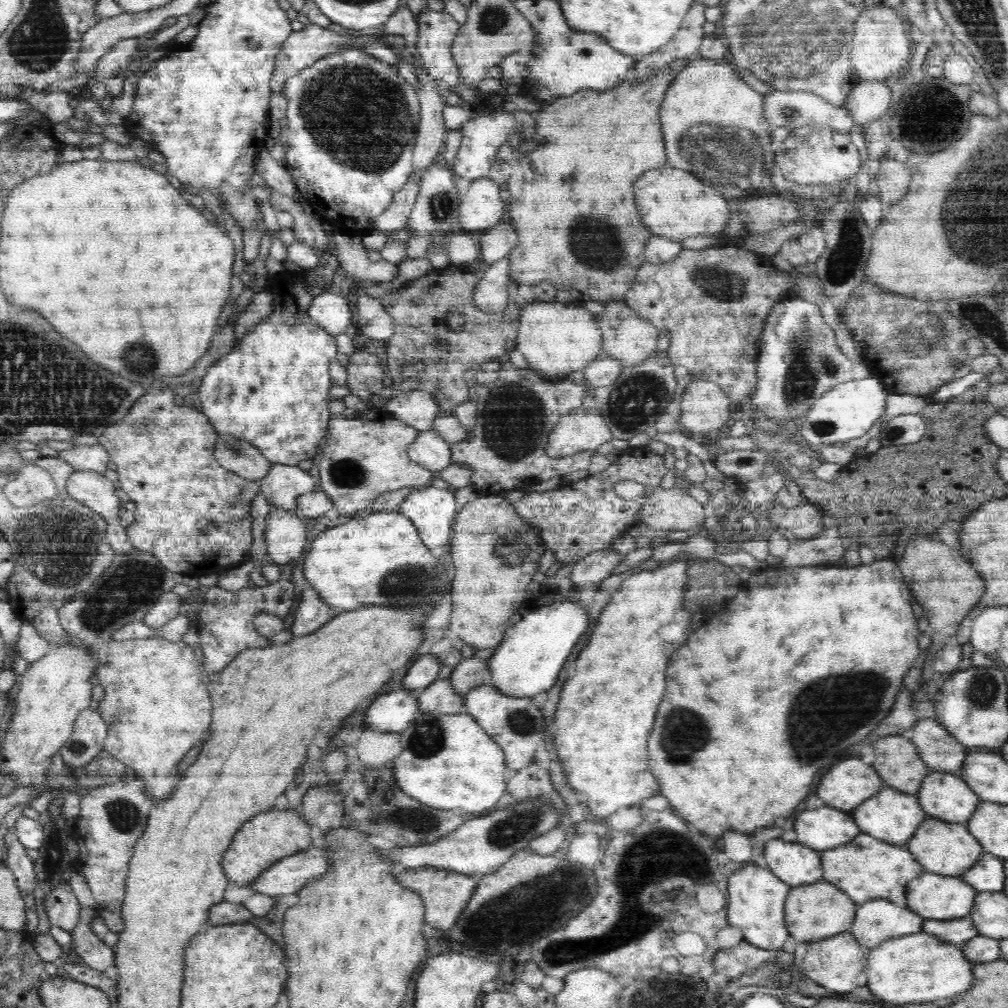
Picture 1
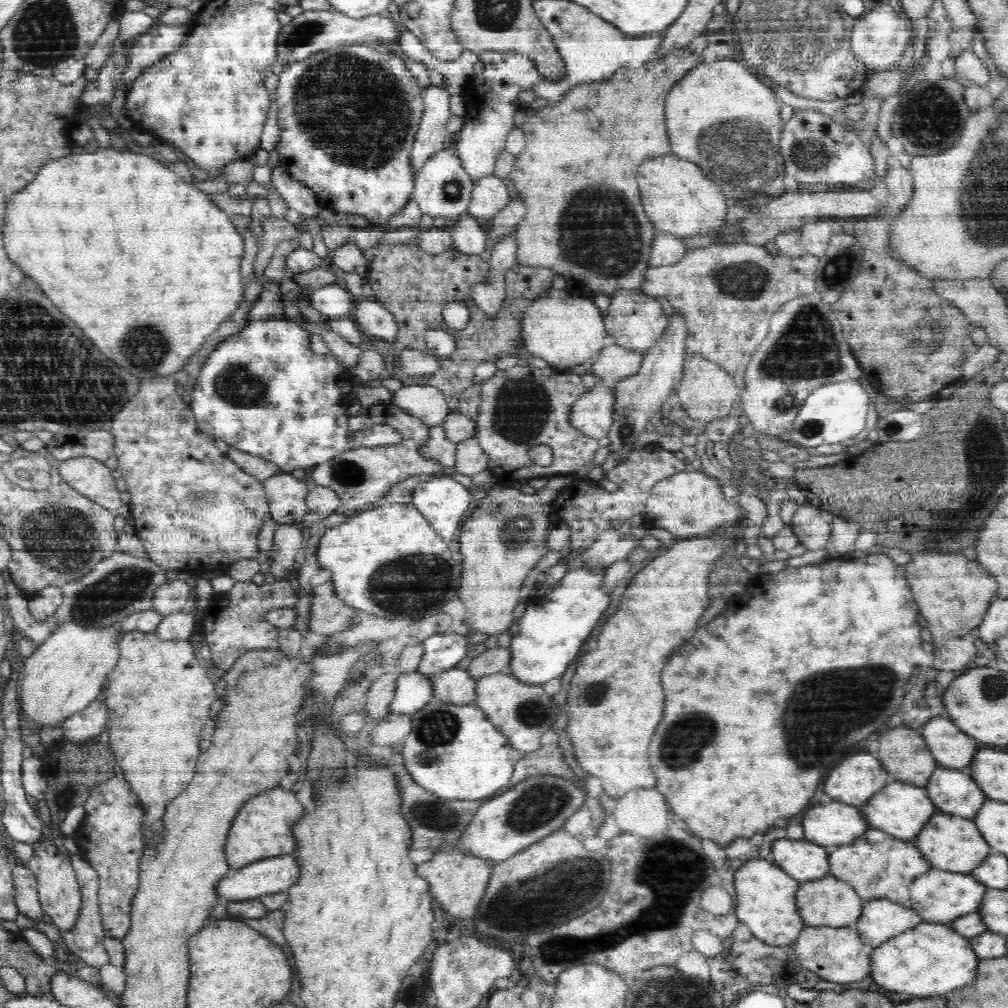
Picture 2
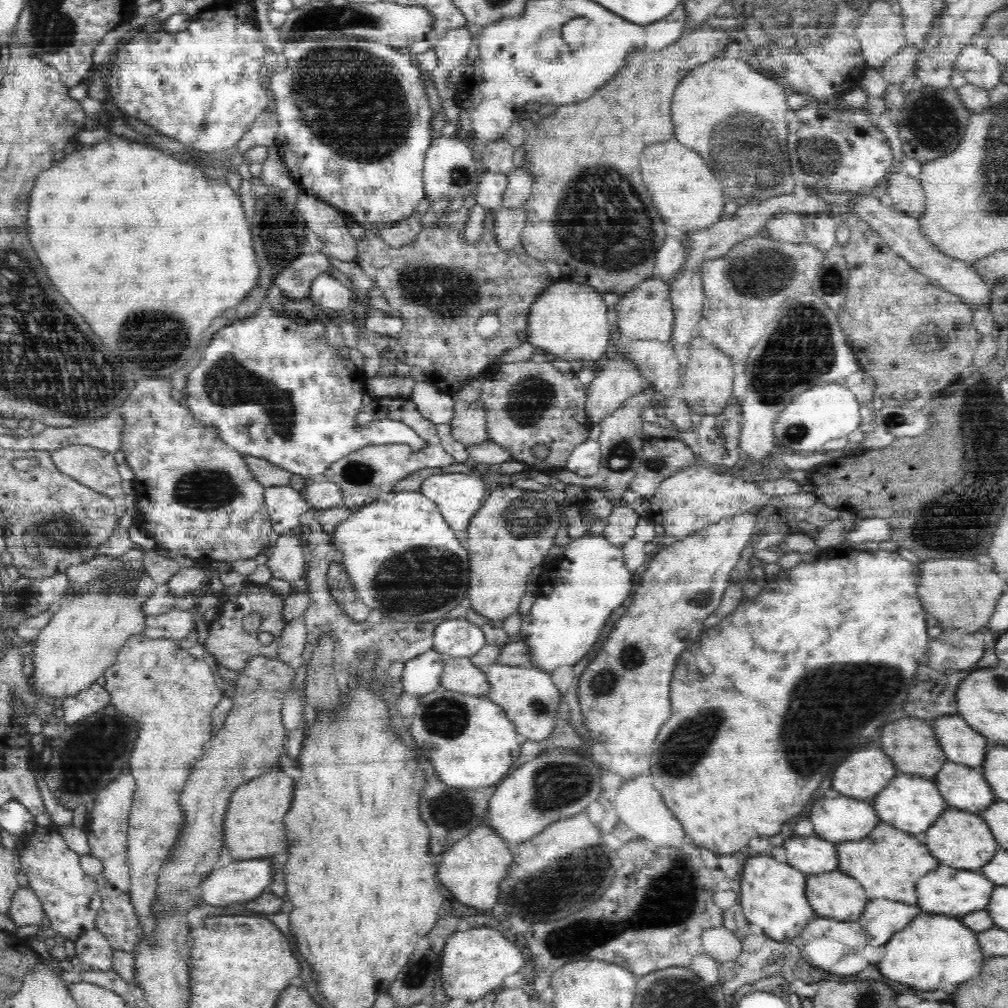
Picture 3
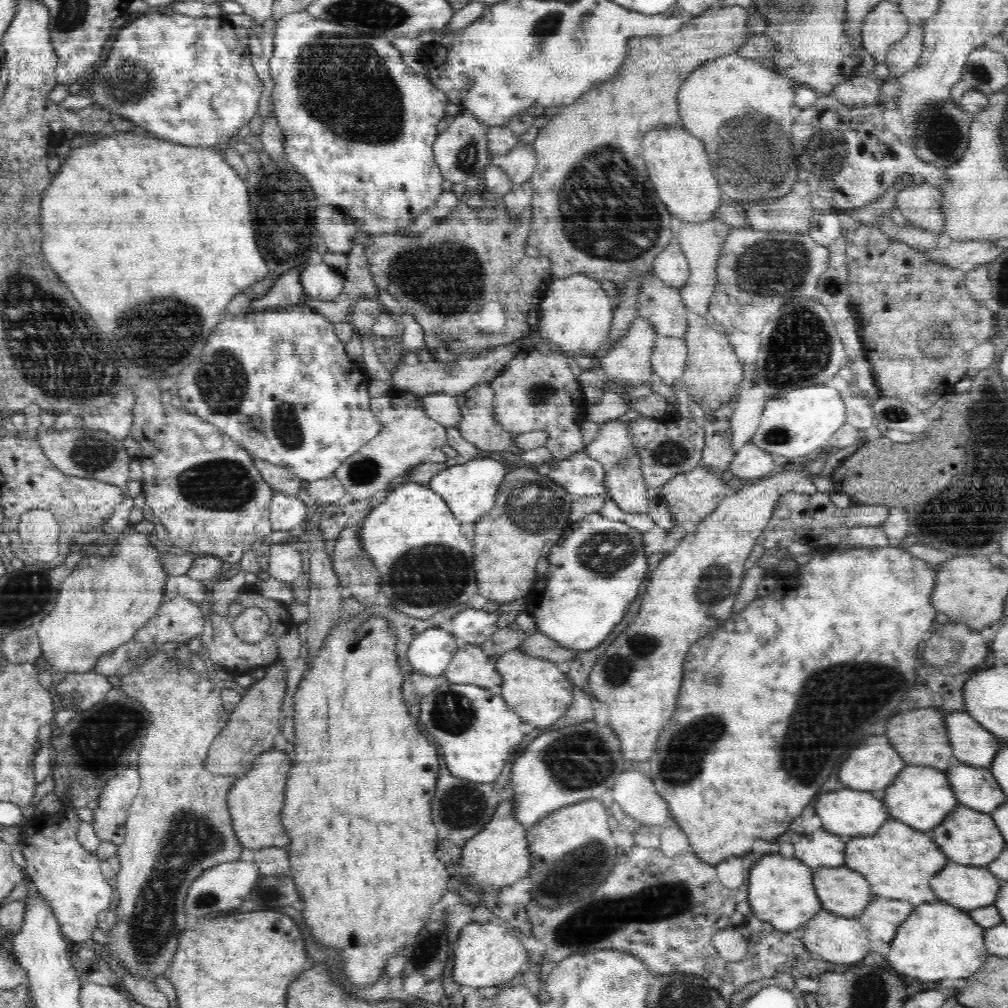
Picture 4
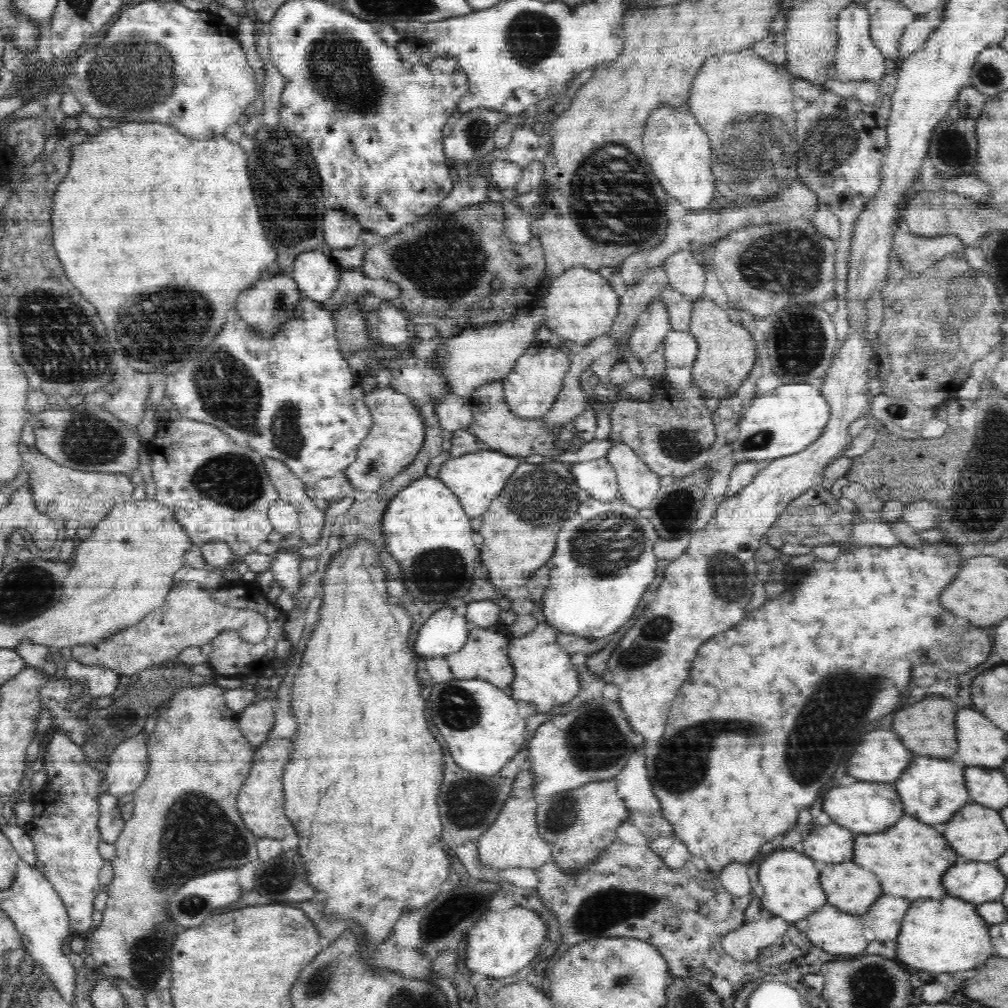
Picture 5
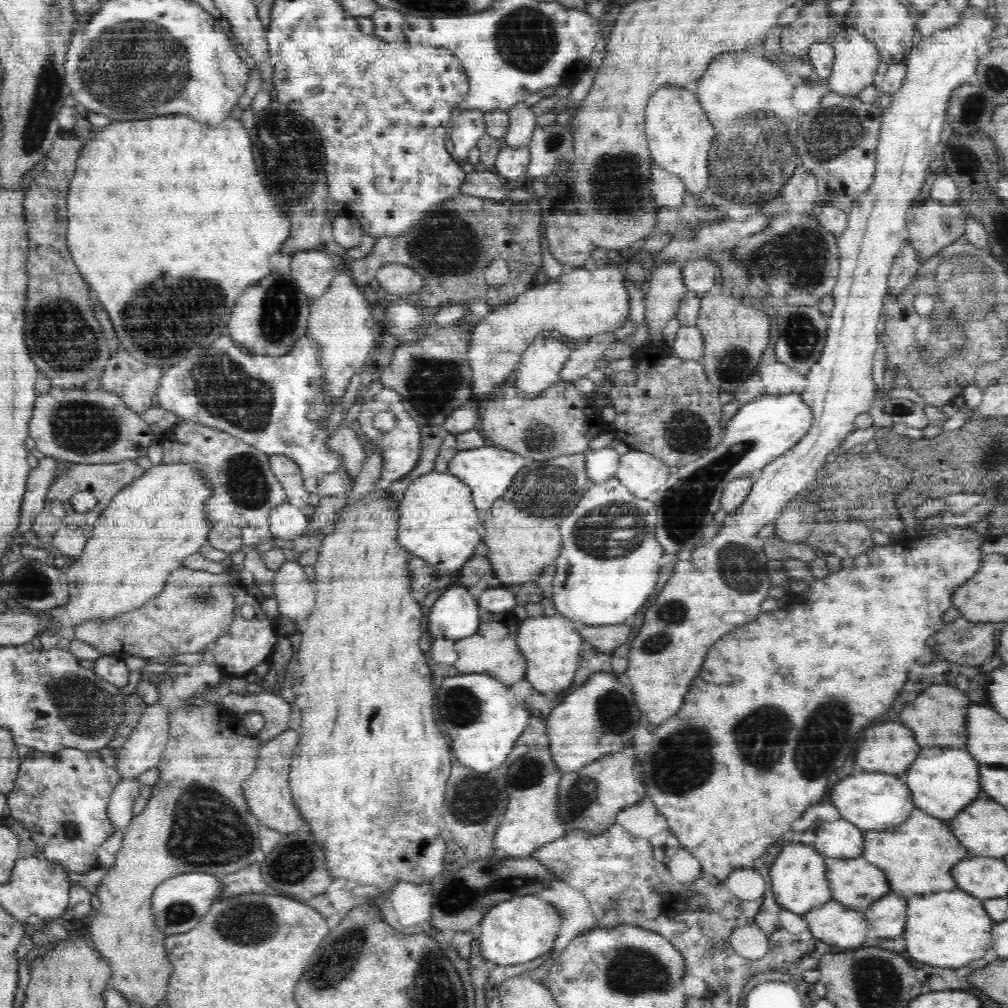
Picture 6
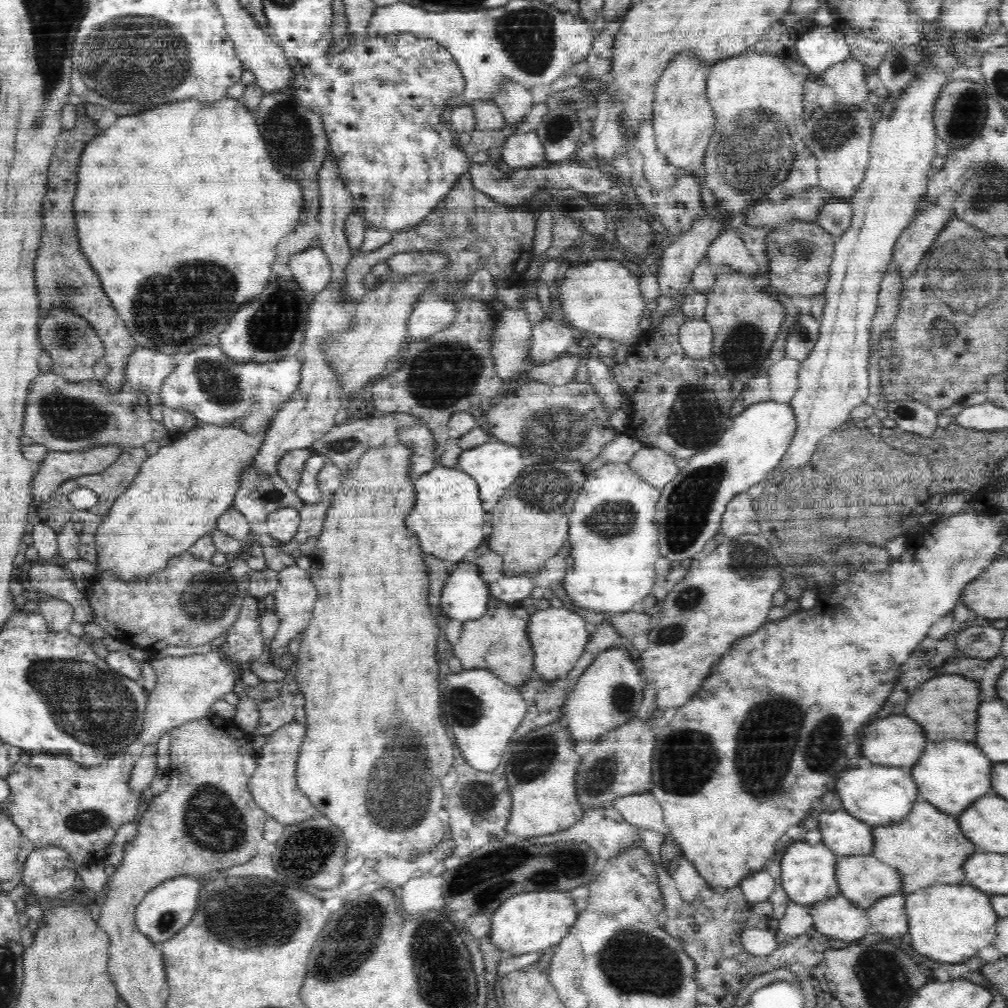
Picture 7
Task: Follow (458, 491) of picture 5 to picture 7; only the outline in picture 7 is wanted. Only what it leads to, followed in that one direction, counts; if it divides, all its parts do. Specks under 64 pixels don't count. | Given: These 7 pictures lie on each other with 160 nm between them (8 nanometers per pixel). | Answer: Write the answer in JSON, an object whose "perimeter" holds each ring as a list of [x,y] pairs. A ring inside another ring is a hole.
{"perimeter":[[[498,440],[486,442],[480,446],[463,450],[459,455],[456,468],[464,471],[466,474],[472,475],[479,485],[479,495],[482,502],[488,500],[498,500],[498,498],[508,494],[506,488],[510,488],[520,473],[525,469],[527,461],[523,458],[523,451],[511,443]]]}

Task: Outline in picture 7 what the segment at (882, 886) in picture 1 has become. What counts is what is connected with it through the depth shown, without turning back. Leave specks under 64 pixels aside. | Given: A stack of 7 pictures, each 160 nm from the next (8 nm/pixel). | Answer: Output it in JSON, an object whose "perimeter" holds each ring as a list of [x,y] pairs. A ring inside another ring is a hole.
{"perimeter":[[[921,799],[912,806],[904,820],[875,826],[872,836],[875,841],[871,855],[888,863],[888,866],[896,866],[896,870],[904,874],[904,892],[916,892],[916,888],[934,886],[936,882],[962,883],[964,863],[976,850],[976,845],[960,830],[957,816],[946,814]]]}

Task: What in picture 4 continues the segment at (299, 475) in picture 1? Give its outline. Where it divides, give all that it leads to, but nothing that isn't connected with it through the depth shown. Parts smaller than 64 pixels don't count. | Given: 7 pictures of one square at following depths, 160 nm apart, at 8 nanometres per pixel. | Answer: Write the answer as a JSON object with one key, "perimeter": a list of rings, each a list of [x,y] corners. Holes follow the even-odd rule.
{"perimeter":[[[275,492],[268,512],[273,530],[290,531],[300,524],[304,525],[308,507],[298,497],[289,497],[284,493]]]}

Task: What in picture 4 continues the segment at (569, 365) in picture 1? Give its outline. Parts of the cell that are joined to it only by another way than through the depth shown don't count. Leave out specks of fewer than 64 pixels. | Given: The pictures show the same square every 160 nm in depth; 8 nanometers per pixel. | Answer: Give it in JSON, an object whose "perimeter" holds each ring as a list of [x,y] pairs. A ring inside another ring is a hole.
{"perimeter":[[[584,274],[553,279],[539,308],[538,332],[544,341],[554,342],[567,355],[597,357],[604,353],[604,342],[612,326],[616,300],[606,295],[600,282]]]}

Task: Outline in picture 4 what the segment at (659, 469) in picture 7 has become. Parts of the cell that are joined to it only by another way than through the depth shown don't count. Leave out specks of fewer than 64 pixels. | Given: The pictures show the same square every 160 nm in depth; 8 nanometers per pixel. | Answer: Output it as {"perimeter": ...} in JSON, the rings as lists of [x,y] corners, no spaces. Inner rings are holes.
{"perimeter":[[[617,420],[608,421],[601,425],[598,436],[585,444],[584,448],[590,457],[602,464],[605,470],[603,485],[609,498],[617,503],[620,510],[625,512],[646,513],[653,503],[647,497],[647,485],[644,482],[641,458],[636,447],[632,444],[632,435],[628,430],[628,423]]]}

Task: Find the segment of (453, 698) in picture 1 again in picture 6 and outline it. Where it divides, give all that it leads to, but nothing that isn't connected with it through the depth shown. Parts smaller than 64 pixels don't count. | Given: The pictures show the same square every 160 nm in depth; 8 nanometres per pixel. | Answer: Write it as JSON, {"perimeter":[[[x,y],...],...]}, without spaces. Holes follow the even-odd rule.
{"perimeter":[[[482,612],[480,614],[480,626],[476,633],[454,644],[457,661],[452,666],[456,666],[461,674],[472,672],[491,675],[505,686],[511,687],[526,678],[527,659],[523,657],[524,654],[520,651],[519,644],[516,643],[518,632],[516,618],[513,616],[504,616],[506,620],[498,620],[498,618],[496,613]]]}

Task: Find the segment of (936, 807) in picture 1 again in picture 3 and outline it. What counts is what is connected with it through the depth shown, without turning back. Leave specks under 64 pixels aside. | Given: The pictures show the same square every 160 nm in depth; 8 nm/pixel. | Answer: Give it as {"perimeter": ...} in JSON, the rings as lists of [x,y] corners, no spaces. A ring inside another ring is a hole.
{"perimeter":[[[947,760],[935,774],[934,781],[948,807],[980,814],[998,800],[984,778],[982,764],[970,768]]]}

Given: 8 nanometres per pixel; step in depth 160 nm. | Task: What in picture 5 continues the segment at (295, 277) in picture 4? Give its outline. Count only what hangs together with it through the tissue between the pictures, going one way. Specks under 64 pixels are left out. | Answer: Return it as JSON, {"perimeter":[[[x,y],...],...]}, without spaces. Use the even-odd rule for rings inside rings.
{"perimeter":[[[277,274],[269,280],[257,281],[250,288],[242,290],[237,298],[235,309],[238,311],[240,320],[248,324],[252,332],[260,333],[268,338],[279,333],[284,324],[294,318],[295,308],[303,298],[291,275]]]}

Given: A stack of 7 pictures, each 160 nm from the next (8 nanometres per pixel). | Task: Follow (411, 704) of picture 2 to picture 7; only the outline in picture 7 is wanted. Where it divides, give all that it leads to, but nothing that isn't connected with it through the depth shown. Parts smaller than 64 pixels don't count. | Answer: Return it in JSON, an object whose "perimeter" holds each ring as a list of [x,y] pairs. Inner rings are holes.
{"perimeter":[[[475,562],[457,563],[454,570],[449,574],[440,595],[438,611],[448,616],[450,621],[458,621],[462,624],[483,618],[486,615],[488,601],[490,600],[489,585],[482,580]]]}

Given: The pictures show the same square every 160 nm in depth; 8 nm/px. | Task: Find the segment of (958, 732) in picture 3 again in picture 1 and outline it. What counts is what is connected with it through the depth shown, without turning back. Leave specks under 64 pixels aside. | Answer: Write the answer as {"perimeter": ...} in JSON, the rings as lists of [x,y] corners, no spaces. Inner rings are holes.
{"perimeter":[[[935,718],[918,720],[909,735],[930,771],[957,774],[969,754]]]}

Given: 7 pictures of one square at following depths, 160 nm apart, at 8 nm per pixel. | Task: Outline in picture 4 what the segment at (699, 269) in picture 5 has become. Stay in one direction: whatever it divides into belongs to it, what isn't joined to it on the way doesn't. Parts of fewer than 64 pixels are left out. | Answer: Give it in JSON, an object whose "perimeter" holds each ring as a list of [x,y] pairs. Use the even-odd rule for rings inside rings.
{"perimeter":[[[672,242],[653,260],[652,270],[666,285],[679,289],[690,278],[690,267],[681,246]]]}

